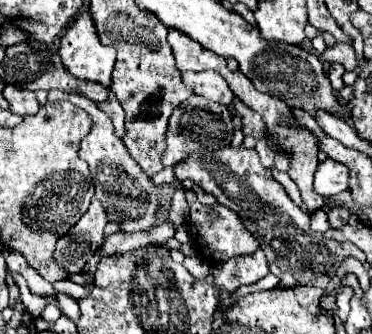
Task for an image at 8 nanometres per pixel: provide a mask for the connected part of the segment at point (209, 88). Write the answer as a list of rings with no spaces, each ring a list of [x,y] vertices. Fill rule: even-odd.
[[[204,70],[204,72],[184,72],[182,74],[182,84],[192,88],[194,94],[224,104],[224,106],[232,106],[232,90],[228,88],[226,80],[212,70]]]

